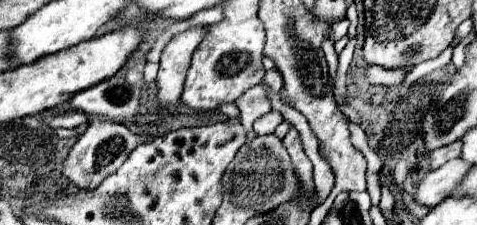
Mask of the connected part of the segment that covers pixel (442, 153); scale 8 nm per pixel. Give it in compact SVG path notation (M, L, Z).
M461 140L429 152L429 160L431 160L429 166L431 166L431 170L437 170L437 168L443 166L445 162L449 162L449 160L453 160L453 158L459 158L459 154L461 154Z

